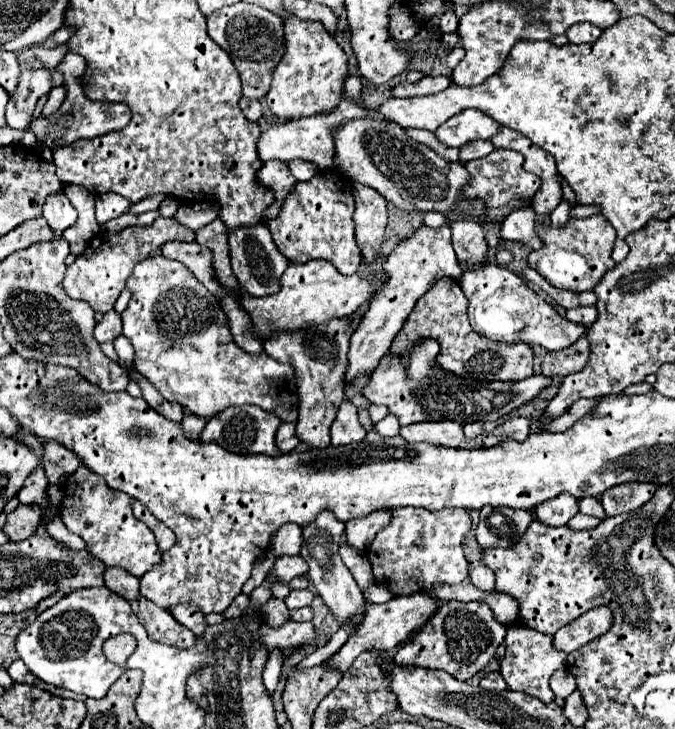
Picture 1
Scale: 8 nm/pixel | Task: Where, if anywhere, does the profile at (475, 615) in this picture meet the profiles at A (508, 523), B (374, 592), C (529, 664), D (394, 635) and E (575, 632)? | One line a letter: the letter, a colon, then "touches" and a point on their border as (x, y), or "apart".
A: apart
B: apart
C: touches (505, 632)
D: touches (421, 627)
E: apart

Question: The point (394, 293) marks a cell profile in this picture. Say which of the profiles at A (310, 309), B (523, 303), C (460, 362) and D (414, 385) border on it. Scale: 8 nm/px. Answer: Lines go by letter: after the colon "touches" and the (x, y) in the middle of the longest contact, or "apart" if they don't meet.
A: touches (380, 284)
B: touches (461, 271)
C: touches (414, 306)
D: touches (378, 364)

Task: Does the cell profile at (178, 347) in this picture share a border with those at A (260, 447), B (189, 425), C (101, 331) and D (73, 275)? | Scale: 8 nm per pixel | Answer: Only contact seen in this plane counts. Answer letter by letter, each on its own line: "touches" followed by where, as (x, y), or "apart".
A: touches (251, 404)
B: touches (199, 415)
C: touches (121, 324)
D: touches (133, 269)

